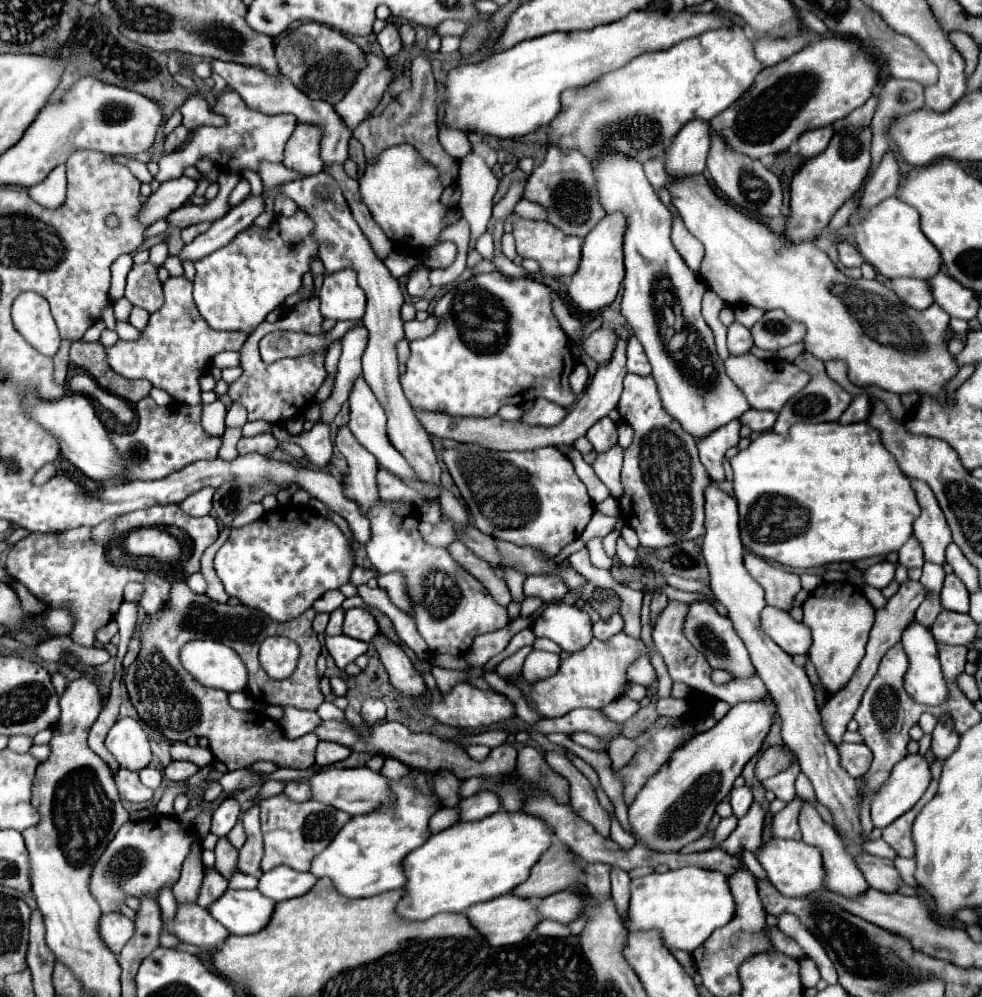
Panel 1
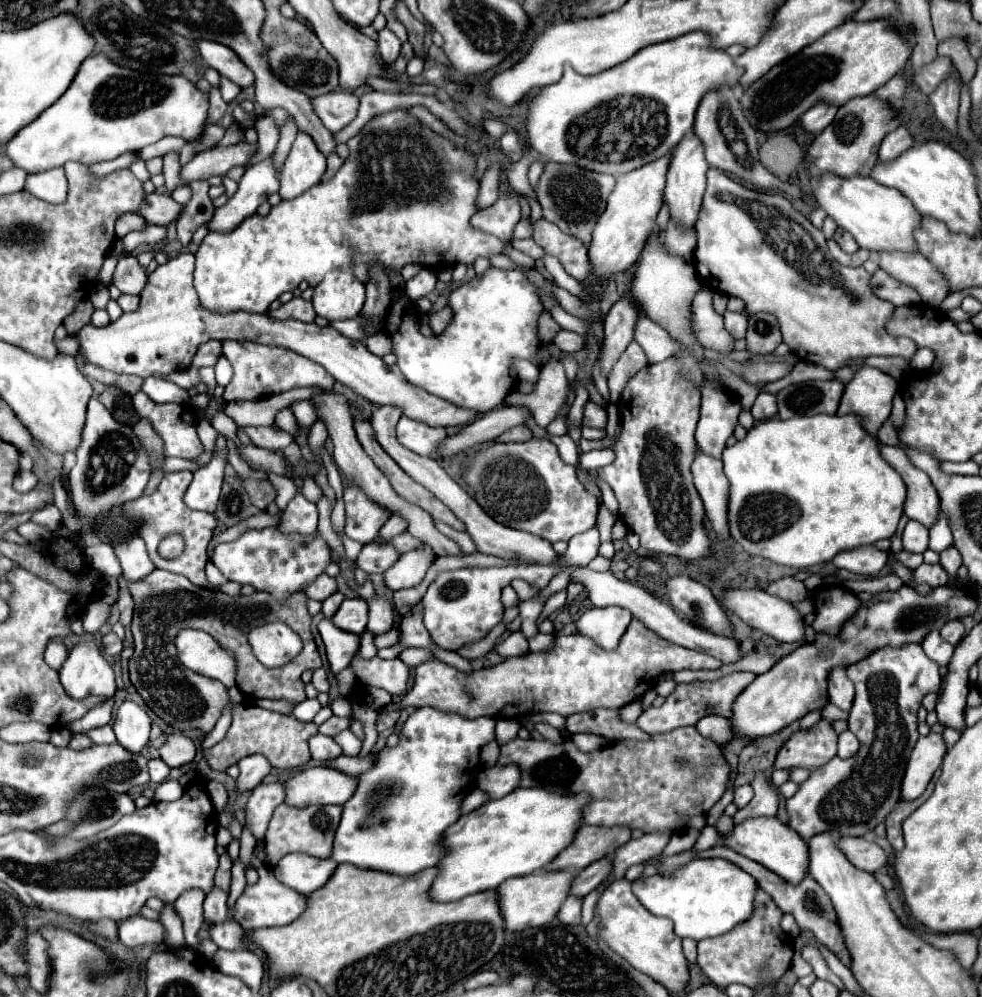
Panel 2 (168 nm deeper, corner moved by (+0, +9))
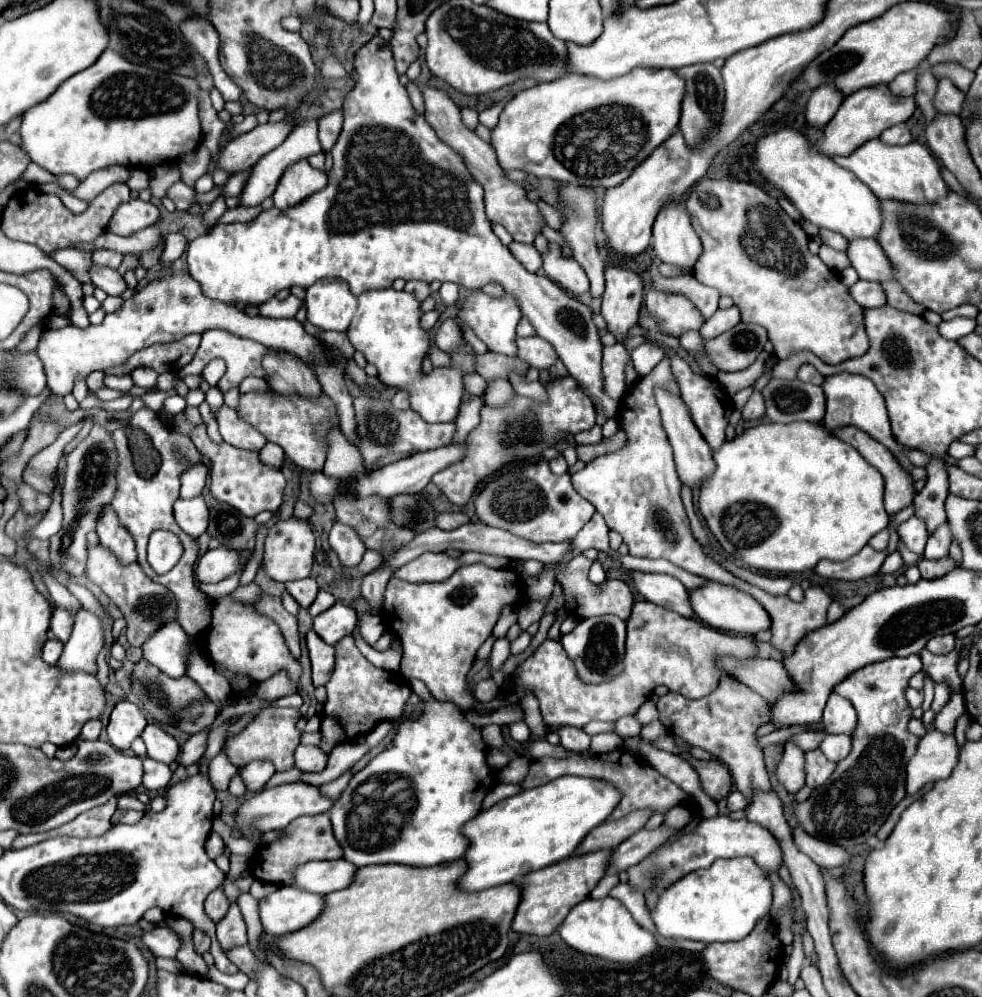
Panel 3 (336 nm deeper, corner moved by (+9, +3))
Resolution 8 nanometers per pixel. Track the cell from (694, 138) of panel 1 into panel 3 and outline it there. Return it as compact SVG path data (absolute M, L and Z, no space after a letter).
M682 203L666 205L656 217L652 249L662 263L676 265L684 275L694 271L698 255L702 255L702 243L694 233L690 215Z

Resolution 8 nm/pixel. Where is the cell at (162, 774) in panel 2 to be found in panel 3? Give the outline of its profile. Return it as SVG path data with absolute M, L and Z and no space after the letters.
M144 759L144 787L148 791L166 789L172 779L172 771L166 763L158 763L154 759Z

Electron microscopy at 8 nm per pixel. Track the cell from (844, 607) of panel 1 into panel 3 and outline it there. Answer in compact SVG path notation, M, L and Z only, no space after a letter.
M830 695L826 709L824 709L824 731L836 733L836 735L852 735L854 727L858 725L856 711L852 703L840 695Z

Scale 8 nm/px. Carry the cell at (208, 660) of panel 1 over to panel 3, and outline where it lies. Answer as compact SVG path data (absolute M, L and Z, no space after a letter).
M164 623L142 645L144 659L168 677L182 677L186 673L186 653L190 651L190 643L192 637L186 635L178 623Z

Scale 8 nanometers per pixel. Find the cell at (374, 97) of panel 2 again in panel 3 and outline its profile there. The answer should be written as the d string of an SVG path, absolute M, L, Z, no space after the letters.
M306 119L306 121L302 121L302 123L286 137L286 141L284 141L280 147L276 147L276 149L270 151L268 155L264 155L264 157L252 167L252 177L248 179L248 183L246 183L246 187L244 187L244 193L240 195L242 205L244 205L244 207L260 205L266 197L270 197L270 195L274 193L280 177L284 175L284 171L286 171L292 163L296 163L296 161L300 161L300 159L308 159L310 155L316 155L316 153L320 153L320 151L322 151L322 147L320 147L320 141L318 141L318 119Z

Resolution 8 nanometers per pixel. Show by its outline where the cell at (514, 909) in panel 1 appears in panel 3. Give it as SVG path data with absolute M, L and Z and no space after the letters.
M610 849L594 851L586 855L572 855L560 863L552 863L544 869L528 873L520 879L522 885L522 903L516 911L512 929L518 933L532 935L550 935L566 919L570 909L590 897L592 889L606 875L606 859L610 859Z

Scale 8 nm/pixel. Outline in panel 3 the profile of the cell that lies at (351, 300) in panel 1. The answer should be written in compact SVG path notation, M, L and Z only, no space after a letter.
M322 279L306 289L308 321L322 331L346 331L356 311L356 297L342 281Z

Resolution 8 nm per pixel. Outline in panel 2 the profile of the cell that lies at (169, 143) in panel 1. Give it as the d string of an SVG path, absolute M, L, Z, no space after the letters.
M177 151L167 153L163 157L163 175L165 175L165 187L167 187L169 193L181 185L181 181L179 181L179 169L181 169L179 153Z

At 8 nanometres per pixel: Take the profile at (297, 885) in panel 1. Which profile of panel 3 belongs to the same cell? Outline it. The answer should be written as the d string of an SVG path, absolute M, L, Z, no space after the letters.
M346 859L310 861L298 867L294 885L312 893L328 895L348 887L350 881L354 881L354 871L358 871L358 867L352 867L352 863L346 863Z

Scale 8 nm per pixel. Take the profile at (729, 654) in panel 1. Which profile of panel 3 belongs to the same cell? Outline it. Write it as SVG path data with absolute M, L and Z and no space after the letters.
M628 571L628 575L634 581L636 591L646 601L676 611L682 617L694 615L688 601L688 589L676 577L664 573L642 573L642 571Z

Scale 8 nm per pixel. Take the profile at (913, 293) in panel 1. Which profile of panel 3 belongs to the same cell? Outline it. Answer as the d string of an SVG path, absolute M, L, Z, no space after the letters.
M856 281L852 287L848 287L852 299L864 307L864 309L870 309L870 307L882 307L886 303L886 295L880 287L880 283L874 283L874 281Z

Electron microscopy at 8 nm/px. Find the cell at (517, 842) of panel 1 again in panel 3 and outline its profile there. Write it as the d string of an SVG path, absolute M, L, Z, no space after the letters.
M566 775L496 803L464 825L470 847L464 855L468 871L460 887L464 891L490 889L574 855L584 835L604 823L620 799L622 793L612 783Z

